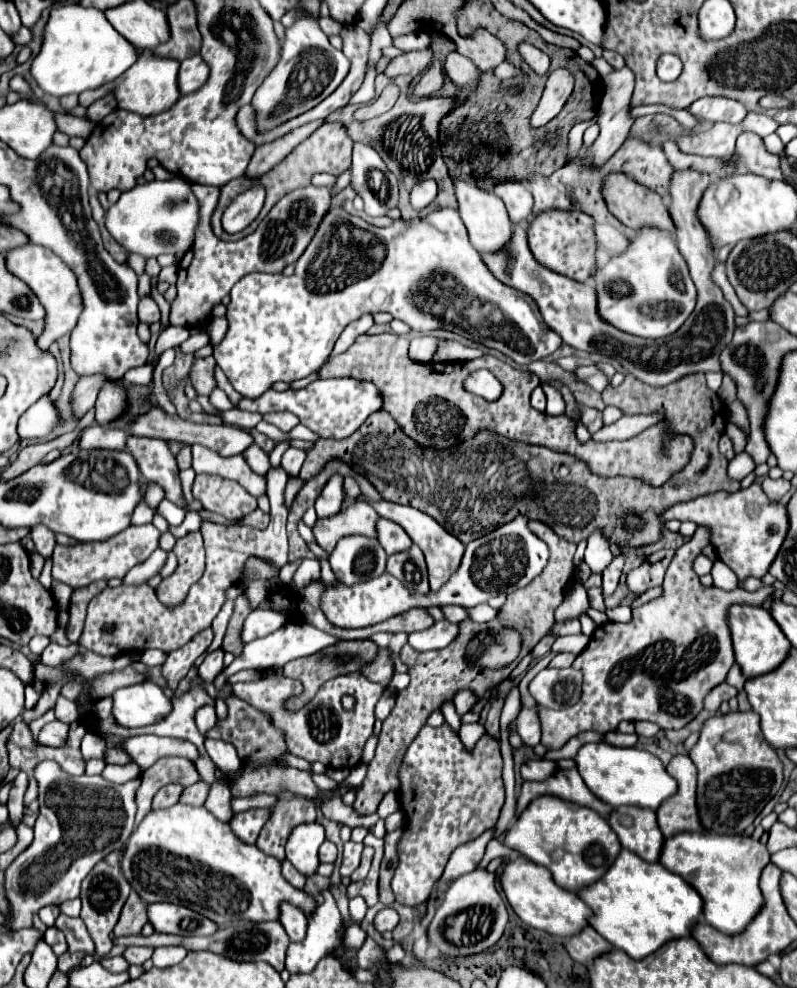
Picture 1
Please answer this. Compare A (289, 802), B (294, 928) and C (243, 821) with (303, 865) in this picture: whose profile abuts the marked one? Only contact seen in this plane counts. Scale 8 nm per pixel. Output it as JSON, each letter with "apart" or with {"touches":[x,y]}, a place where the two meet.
{"A":{"touches":[290,834]},"B":"apart","C":"apart"}

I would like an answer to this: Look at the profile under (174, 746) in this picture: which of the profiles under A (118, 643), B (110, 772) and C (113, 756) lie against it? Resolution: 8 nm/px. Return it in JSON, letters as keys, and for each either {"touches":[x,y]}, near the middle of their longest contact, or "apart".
{"A":"apart","B":{"touches":[137,763]},"C":{"touches":[124,751]}}

